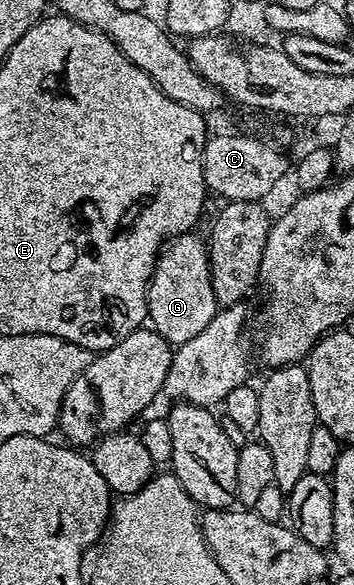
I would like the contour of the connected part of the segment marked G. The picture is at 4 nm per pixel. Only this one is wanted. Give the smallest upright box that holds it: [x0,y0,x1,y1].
[148,234,219,348]

